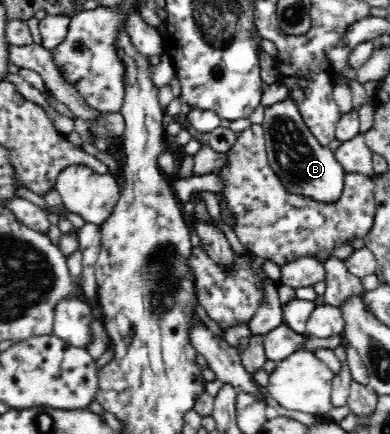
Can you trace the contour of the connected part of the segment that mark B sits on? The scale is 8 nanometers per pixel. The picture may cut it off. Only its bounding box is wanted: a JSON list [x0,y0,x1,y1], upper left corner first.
[263,99,344,203]

